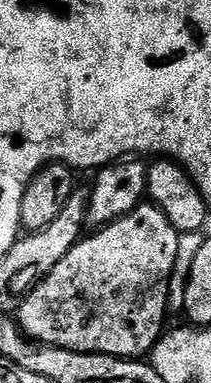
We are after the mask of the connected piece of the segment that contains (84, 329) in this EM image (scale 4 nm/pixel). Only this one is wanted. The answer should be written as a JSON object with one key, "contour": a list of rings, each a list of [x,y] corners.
{"contour":[[[140,204],[134,209],[132,214],[126,214],[119,218],[117,222],[110,223],[109,226],[94,232],[94,235],[83,237],[68,252],[68,256],[64,256],[64,260],[60,260],[51,268],[49,274],[21,299],[22,307],[18,310],[17,325],[20,327],[21,333],[27,339],[33,340],[38,344],[47,346],[56,346],[64,350],[76,350],[80,354],[105,354],[107,356],[129,356],[131,359],[138,360],[143,356],[149,355],[155,342],[159,340],[163,333],[162,317],[168,313],[167,294],[169,292],[169,280],[173,272],[173,265],[176,264],[177,240],[179,233],[175,230],[172,223],[164,217],[162,211],[153,204]]]}

